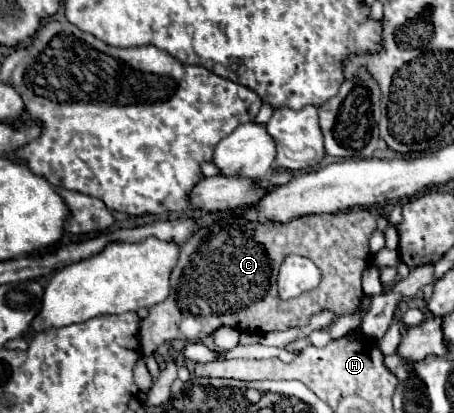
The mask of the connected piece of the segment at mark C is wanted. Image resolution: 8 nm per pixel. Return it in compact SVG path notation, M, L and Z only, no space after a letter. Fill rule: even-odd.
M352 209L336 215L308 215L302 219L294 219L290 223L248 223L242 219L222 219L206 225L200 229L194 237L190 237L180 247L180 257L176 263L176 269L170 275L170 295L166 301L154 305L148 311L148 317L142 319L140 325L140 349L142 355L152 355L154 349L166 341L172 339L190 339L198 341L208 337L220 327L234 327L238 331L250 331L256 335L296 327L296 325L308 325L308 321L320 313L320 311L332 311L336 317L352 315L358 311L360 299L362 299L362 285L360 277L364 267L368 265L366 259L372 259L368 239L376 231L376 217L370 215L364 209ZM286 255L304 255L310 257L310 261L316 263L316 267L322 271L320 285L304 293L296 299L282 301L276 293L276 273Z

